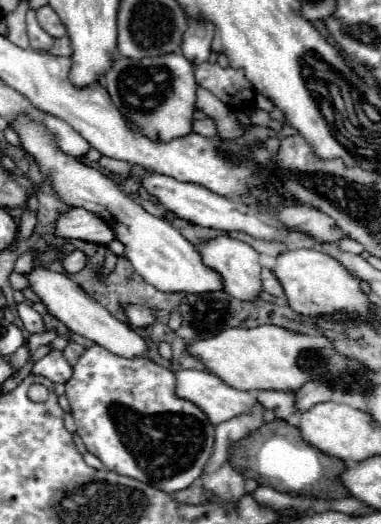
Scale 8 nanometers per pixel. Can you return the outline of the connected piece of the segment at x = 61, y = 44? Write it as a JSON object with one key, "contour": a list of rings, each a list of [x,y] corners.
{"contour":[[[69,37],[55,39],[53,49],[49,49],[49,53],[53,53],[53,55],[71,55],[73,49],[71,49],[71,41],[69,41]]]}

